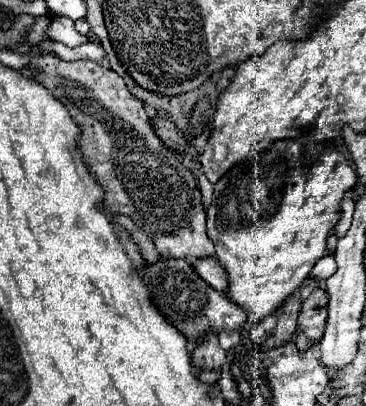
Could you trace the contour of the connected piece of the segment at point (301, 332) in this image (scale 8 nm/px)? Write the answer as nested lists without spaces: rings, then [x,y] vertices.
[[[325,290],[311,294],[303,302],[299,322],[297,322],[297,336],[295,336],[295,338],[299,338],[299,348],[303,348],[303,344],[313,344],[323,334],[323,324],[325,324],[325,316],[327,316],[325,308],[327,308]]]

